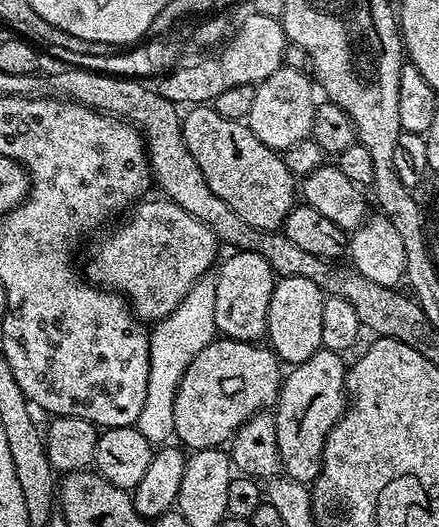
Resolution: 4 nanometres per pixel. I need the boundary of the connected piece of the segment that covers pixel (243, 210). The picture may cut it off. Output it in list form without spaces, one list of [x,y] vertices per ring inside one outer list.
[[[194,106],[181,117],[182,140],[192,154],[204,182],[248,226],[263,230],[281,229],[286,215],[296,207],[296,177],[288,170],[285,159],[273,148],[264,146],[249,124],[224,118],[213,106]]]

